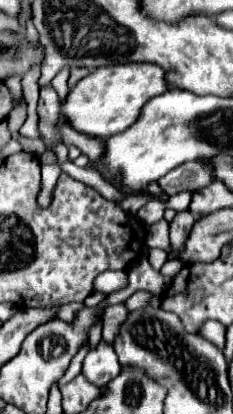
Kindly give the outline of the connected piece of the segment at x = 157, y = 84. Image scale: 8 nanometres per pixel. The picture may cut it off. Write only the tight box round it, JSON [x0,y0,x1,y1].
[64,62,170,138]

